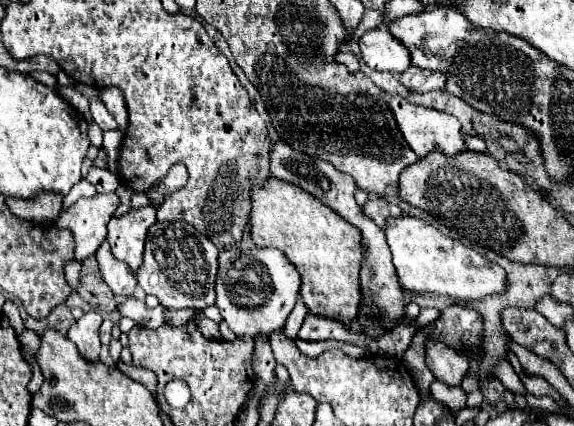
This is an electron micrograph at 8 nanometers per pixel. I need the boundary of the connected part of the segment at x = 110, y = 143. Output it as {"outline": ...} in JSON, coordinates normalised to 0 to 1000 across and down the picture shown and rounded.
{"outline":[[[181,310],[179,322],[179,347],[183,347],[186,366],[190,366],[190,399],[193,399],[197,408],[204,408],[204,362],[207,362],[207,352],[211,352],[213,312]]]}

